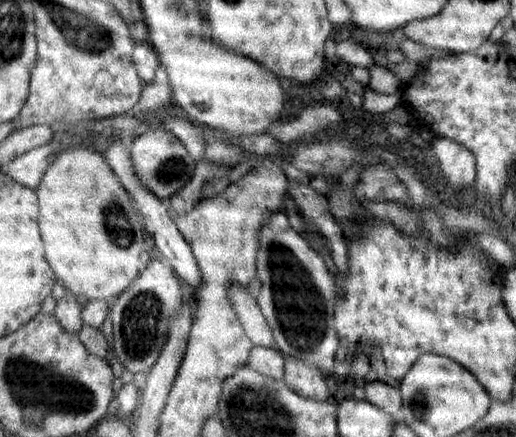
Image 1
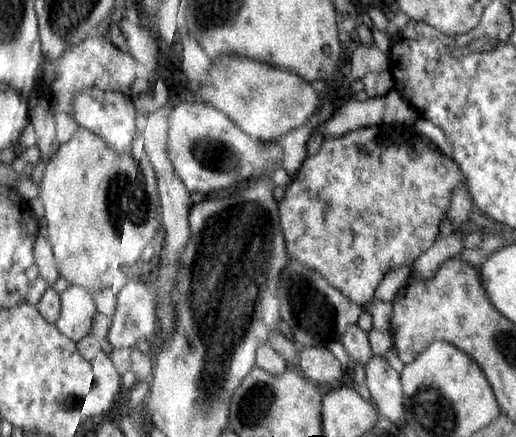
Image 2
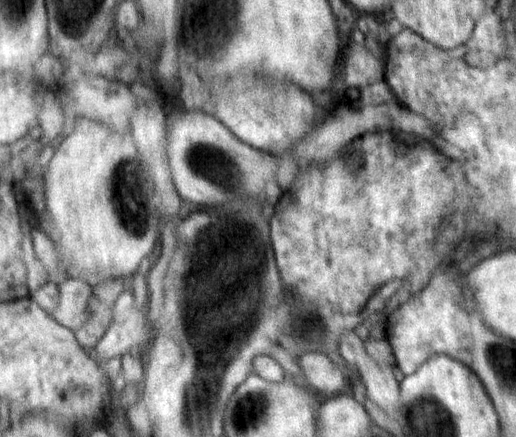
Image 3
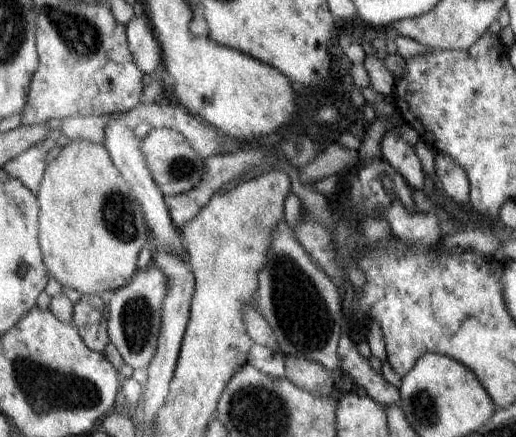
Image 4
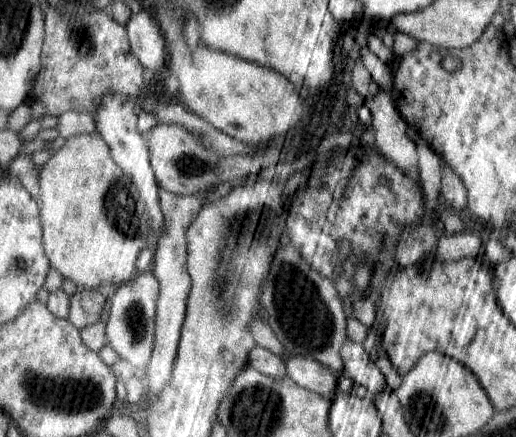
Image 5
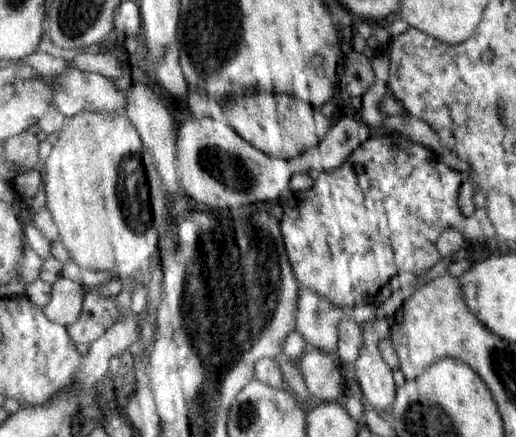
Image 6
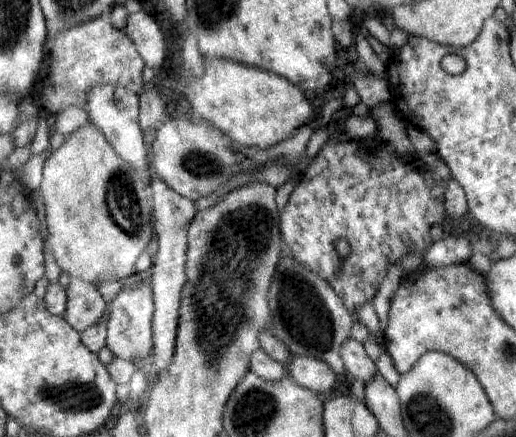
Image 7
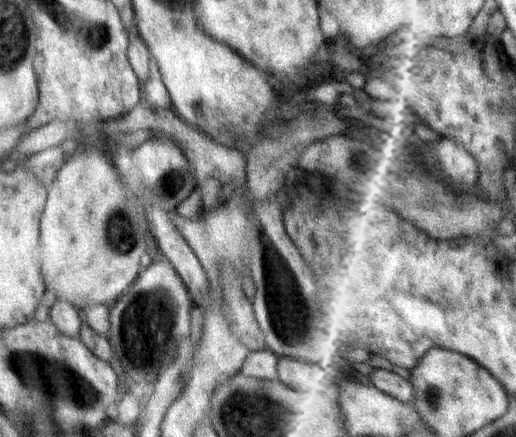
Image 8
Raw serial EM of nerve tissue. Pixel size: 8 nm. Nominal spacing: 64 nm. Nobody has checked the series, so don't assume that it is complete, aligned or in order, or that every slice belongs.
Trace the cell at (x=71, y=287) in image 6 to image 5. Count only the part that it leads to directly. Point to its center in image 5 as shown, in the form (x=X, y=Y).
(x=88, y=307)

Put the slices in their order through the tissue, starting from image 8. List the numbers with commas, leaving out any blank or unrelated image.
8, 1, 4, 5, 7, 2, 3, 6

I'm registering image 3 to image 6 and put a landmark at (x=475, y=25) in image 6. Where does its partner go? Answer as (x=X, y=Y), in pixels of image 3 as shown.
(x=467, y=32)

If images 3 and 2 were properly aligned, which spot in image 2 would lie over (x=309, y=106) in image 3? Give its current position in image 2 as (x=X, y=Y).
(x=314, y=99)

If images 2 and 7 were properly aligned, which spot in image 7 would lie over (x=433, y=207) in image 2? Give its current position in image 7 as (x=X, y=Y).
(x=430, y=217)

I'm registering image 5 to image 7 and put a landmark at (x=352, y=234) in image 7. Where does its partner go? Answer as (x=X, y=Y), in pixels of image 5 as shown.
(x=352, y=234)

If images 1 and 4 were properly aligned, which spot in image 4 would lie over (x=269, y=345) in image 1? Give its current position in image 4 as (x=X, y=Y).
(x=268, y=343)

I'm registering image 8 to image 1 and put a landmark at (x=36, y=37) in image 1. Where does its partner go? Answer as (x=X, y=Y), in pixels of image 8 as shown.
(x=42, y=40)

